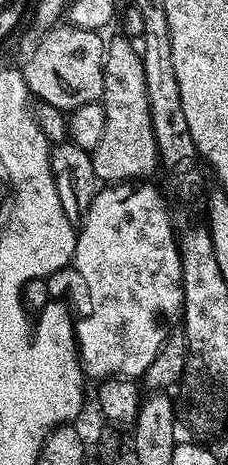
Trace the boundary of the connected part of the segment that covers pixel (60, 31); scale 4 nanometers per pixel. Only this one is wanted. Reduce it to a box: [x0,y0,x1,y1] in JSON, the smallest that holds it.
[20,22,106,114]

